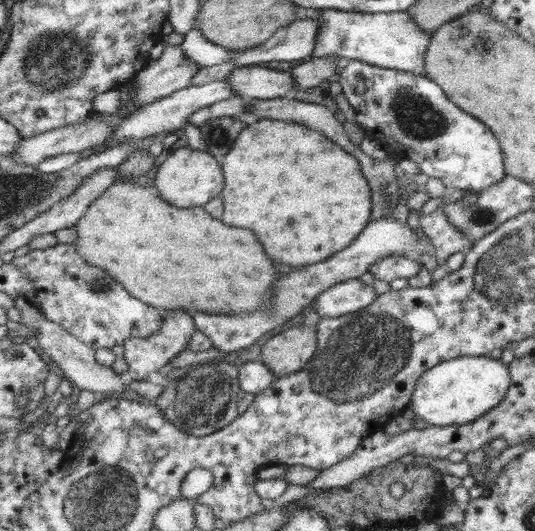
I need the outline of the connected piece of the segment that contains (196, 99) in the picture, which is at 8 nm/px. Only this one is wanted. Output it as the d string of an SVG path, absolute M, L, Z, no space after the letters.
M228 79L211 82L203 86L191 85L174 92L171 96L161 98L149 105L137 109L119 124L118 128L114 130L111 140L108 140L108 143L129 143L133 142L133 140L150 142L150 140L154 138L160 138L167 133L183 129L189 123L189 117L194 112L201 110L201 107L211 106L222 100L237 96L238 94L233 90Z

